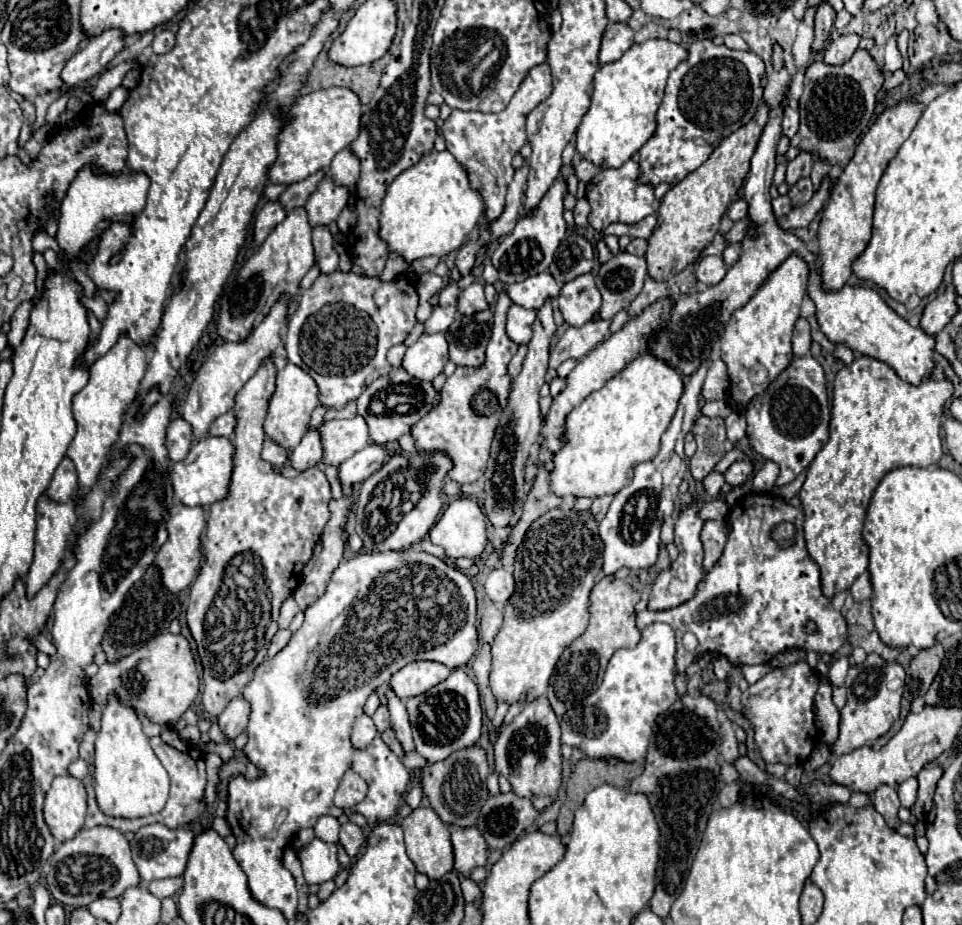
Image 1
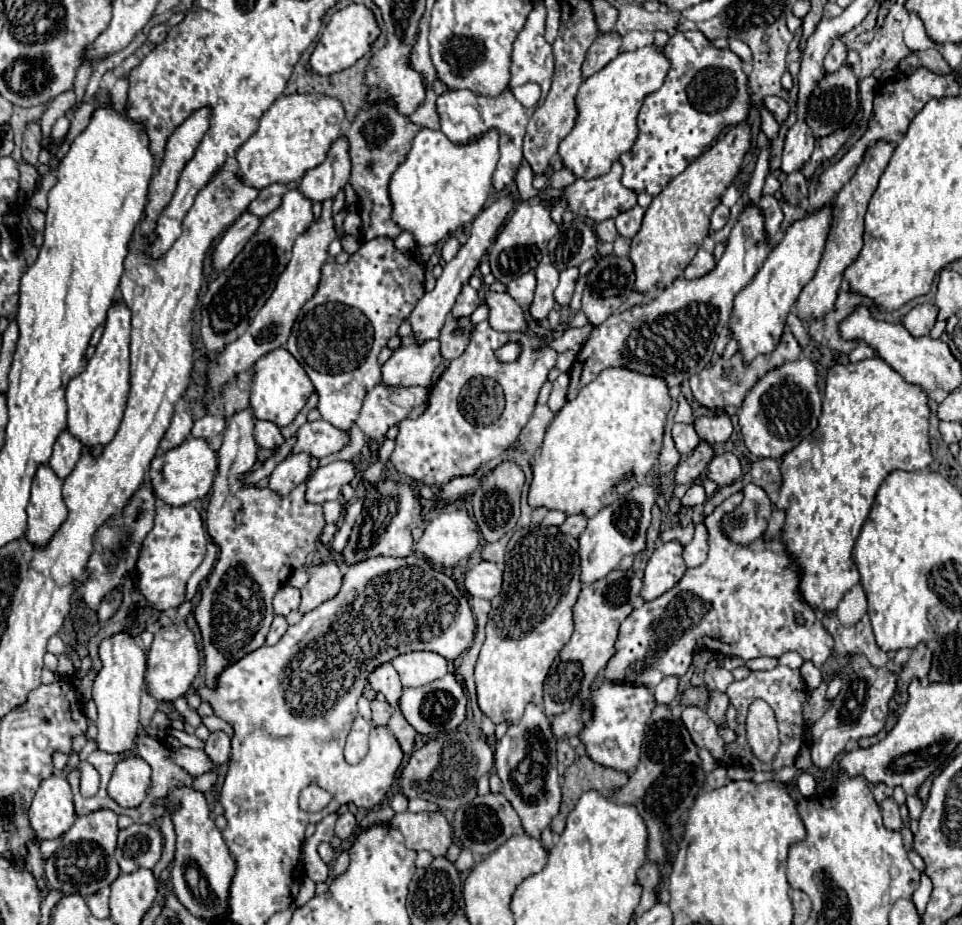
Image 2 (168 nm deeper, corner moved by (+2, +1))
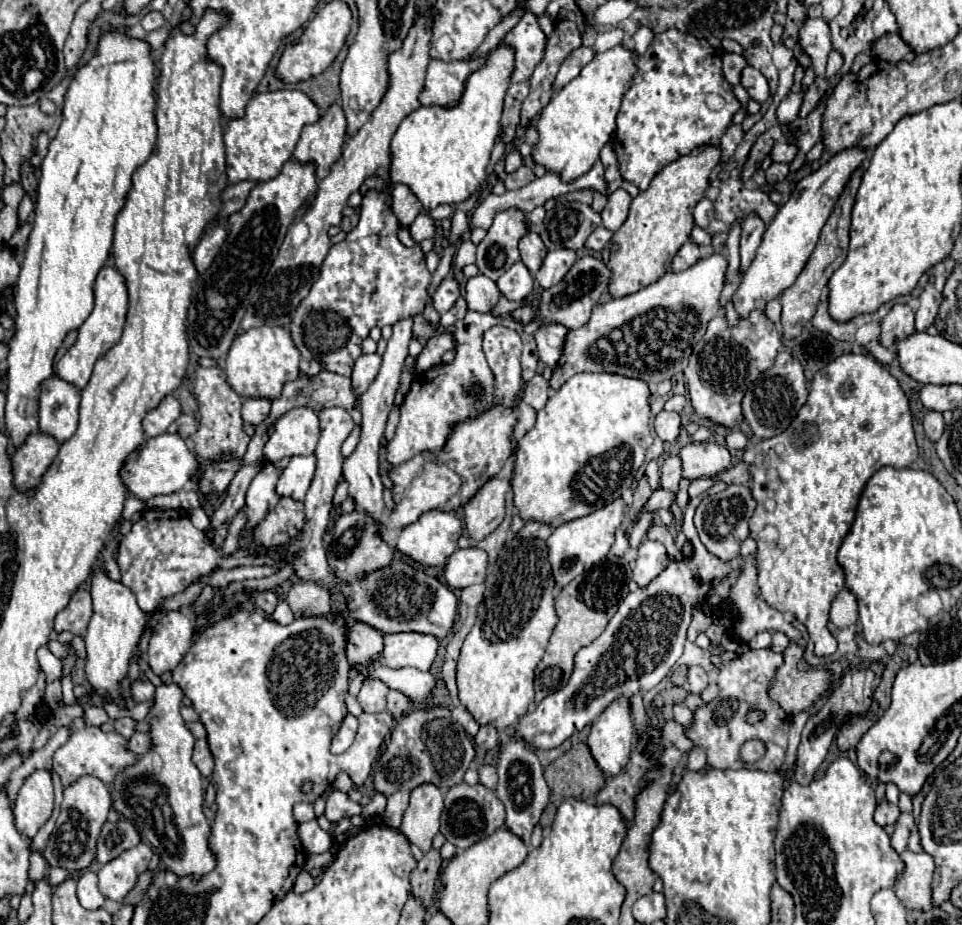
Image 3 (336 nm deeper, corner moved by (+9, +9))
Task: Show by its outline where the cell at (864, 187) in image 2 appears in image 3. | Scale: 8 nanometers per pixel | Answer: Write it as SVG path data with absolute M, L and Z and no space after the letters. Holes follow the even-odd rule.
M857 169L851 177L851 181L847 183L845 191L841 193L831 217L827 219L823 231L821 231L821 237L817 241L817 247L815 251L811 253L807 265L803 267L801 275L797 277L797 281L785 289L781 293L781 327L783 327L783 337L785 339L795 339L801 335L803 327L807 321L811 321L811 317L815 315L815 309L817 309L817 303L819 303L819 297L821 297L821 291L825 289L829 277L841 267L841 263L845 261L847 257L847 247L849 247L849 227L851 227L851 209L853 209L853 203L855 203L855 193L861 185L861 175L863 175L863 169Z

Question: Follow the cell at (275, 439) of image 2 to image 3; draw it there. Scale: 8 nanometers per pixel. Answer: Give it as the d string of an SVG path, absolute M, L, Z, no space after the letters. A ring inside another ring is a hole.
M265 397L245 399L245 401L243 401L243 407L241 407L241 415L243 415L243 421L245 421L245 423L259 425L259 423L267 417L267 411L269 411L269 409L271 409L271 401L265 399Z

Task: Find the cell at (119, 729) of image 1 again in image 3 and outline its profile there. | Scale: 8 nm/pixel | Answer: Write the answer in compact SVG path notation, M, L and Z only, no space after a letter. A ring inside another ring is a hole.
M95 569L91 579L91 597L93 597L93 617L85 635L87 645L87 681L97 691L99 697L115 699L119 697L121 679L129 671L129 657L133 655L145 625L145 613L137 605L135 593L125 587L121 581L113 581L105 571Z

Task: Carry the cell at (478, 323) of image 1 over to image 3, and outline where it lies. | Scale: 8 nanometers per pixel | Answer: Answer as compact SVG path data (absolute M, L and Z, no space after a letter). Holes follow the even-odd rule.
M415 315L415 319L413 319L413 335L417 339L431 339L435 333L437 333L435 325L429 325L423 315Z

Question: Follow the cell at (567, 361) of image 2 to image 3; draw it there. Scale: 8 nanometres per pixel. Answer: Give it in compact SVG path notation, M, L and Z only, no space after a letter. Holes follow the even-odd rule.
M559 323L553 325L543 325L535 331L535 341L537 341L537 349L539 349L539 357L545 365L555 367L555 363L559 361L561 349L563 349L563 339L567 335L567 329Z

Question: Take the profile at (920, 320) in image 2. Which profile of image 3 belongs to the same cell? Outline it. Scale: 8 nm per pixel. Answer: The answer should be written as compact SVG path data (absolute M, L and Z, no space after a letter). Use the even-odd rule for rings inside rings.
M893 305L893 309L881 321L879 343L887 349L893 349L899 339L905 339L911 333L915 333L913 319L915 319L915 315L907 305Z

